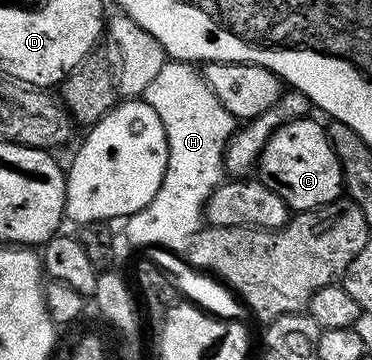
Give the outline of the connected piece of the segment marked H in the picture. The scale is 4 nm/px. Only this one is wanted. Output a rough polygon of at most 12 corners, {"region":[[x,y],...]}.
{"region":[[165,60],[142,101],[168,171],[127,215],[132,246],[183,251],[225,177],[238,119],[195,65]]}

